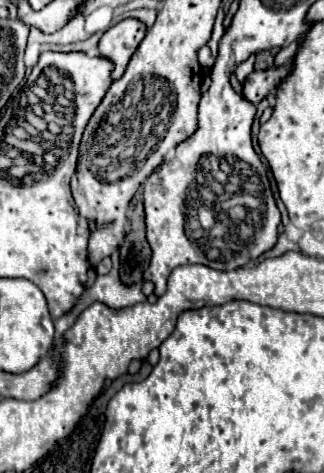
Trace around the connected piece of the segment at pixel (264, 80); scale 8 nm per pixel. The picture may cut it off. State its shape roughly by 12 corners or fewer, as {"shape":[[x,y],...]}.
{"shape":[[290,64],[252,72],[242,82],[242,96],[258,104],[274,94]]}

